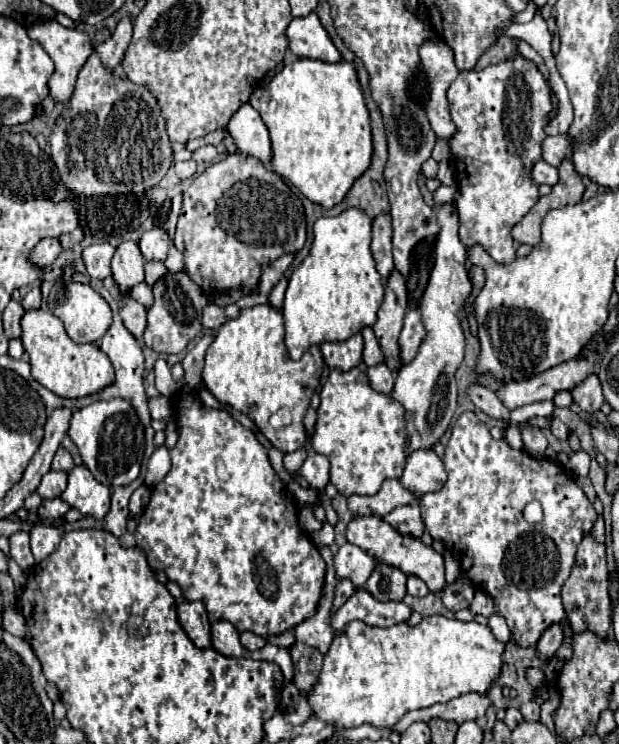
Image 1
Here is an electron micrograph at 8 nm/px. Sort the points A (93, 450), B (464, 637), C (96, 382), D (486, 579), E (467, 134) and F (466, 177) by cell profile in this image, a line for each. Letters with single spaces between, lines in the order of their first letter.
A
B
C
D
E F

